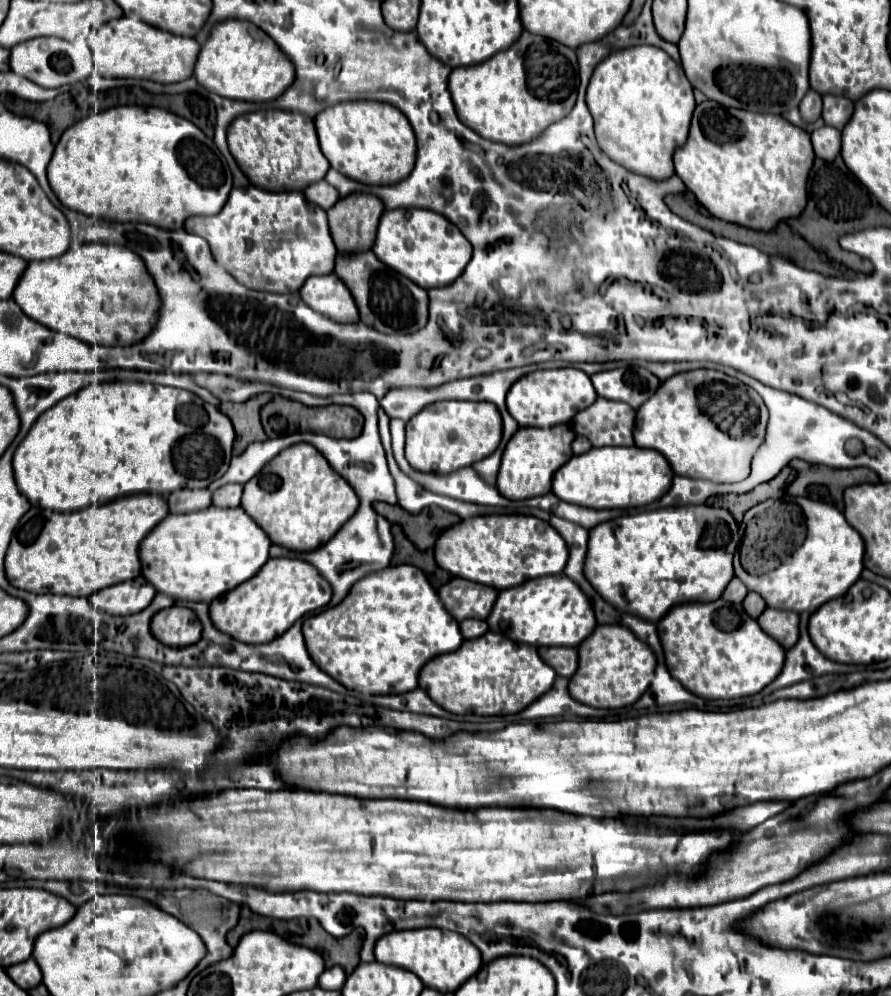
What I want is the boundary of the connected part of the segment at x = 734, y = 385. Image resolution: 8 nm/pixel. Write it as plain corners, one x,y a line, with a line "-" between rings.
690,370
682,374
674,374
672,378
664,380
660,388
654,392
650,400
646,400
636,414
636,428
634,440
640,448
652,448
664,454
670,462
674,474
688,476
688,478
704,478
716,484
724,482
740,482
748,478
750,462
756,454
756,448
764,440
764,412
758,416
754,426
746,428
742,436
728,436
718,428
718,416
708,414
710,406
718,404
718,394
730,394
738,400
740,408
748,408
744,396
758,396
746,384
716,370

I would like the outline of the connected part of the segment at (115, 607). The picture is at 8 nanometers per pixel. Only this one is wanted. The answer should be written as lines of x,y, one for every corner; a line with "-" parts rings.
138,576
136,580
120,582
92,594
90,604
114,616
128,616
144,610
154,596
156,596
154,586
146,582
142,576

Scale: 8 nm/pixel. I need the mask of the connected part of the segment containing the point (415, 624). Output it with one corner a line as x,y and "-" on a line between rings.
410,564
364,576
338,606
306,618
302,634
316,666
362,694
404,694
418,688
420,668
438,654
454,652
464,640
424,572

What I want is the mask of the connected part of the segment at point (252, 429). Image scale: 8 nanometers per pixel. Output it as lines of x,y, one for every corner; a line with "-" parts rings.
258,394
242,404
234,404
234,402
220,404
220,410
232,420
236,434
238,434
238,440
234,444
234,454
240,454
252,440
264,442
268,438
260,424
260,408
266,402
270,402
270,398
272,398
272,394

